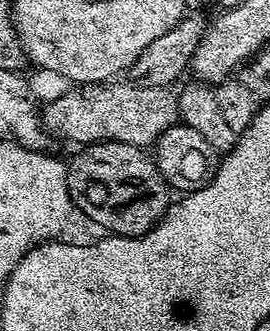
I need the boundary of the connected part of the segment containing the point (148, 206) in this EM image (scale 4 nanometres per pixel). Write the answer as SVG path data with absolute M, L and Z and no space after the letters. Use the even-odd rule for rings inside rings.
M98 141L85 145L67 162L66 187L77 210L81 209L105 234L137 237L150 231L170 204L170 190L155 160L130 143Z

